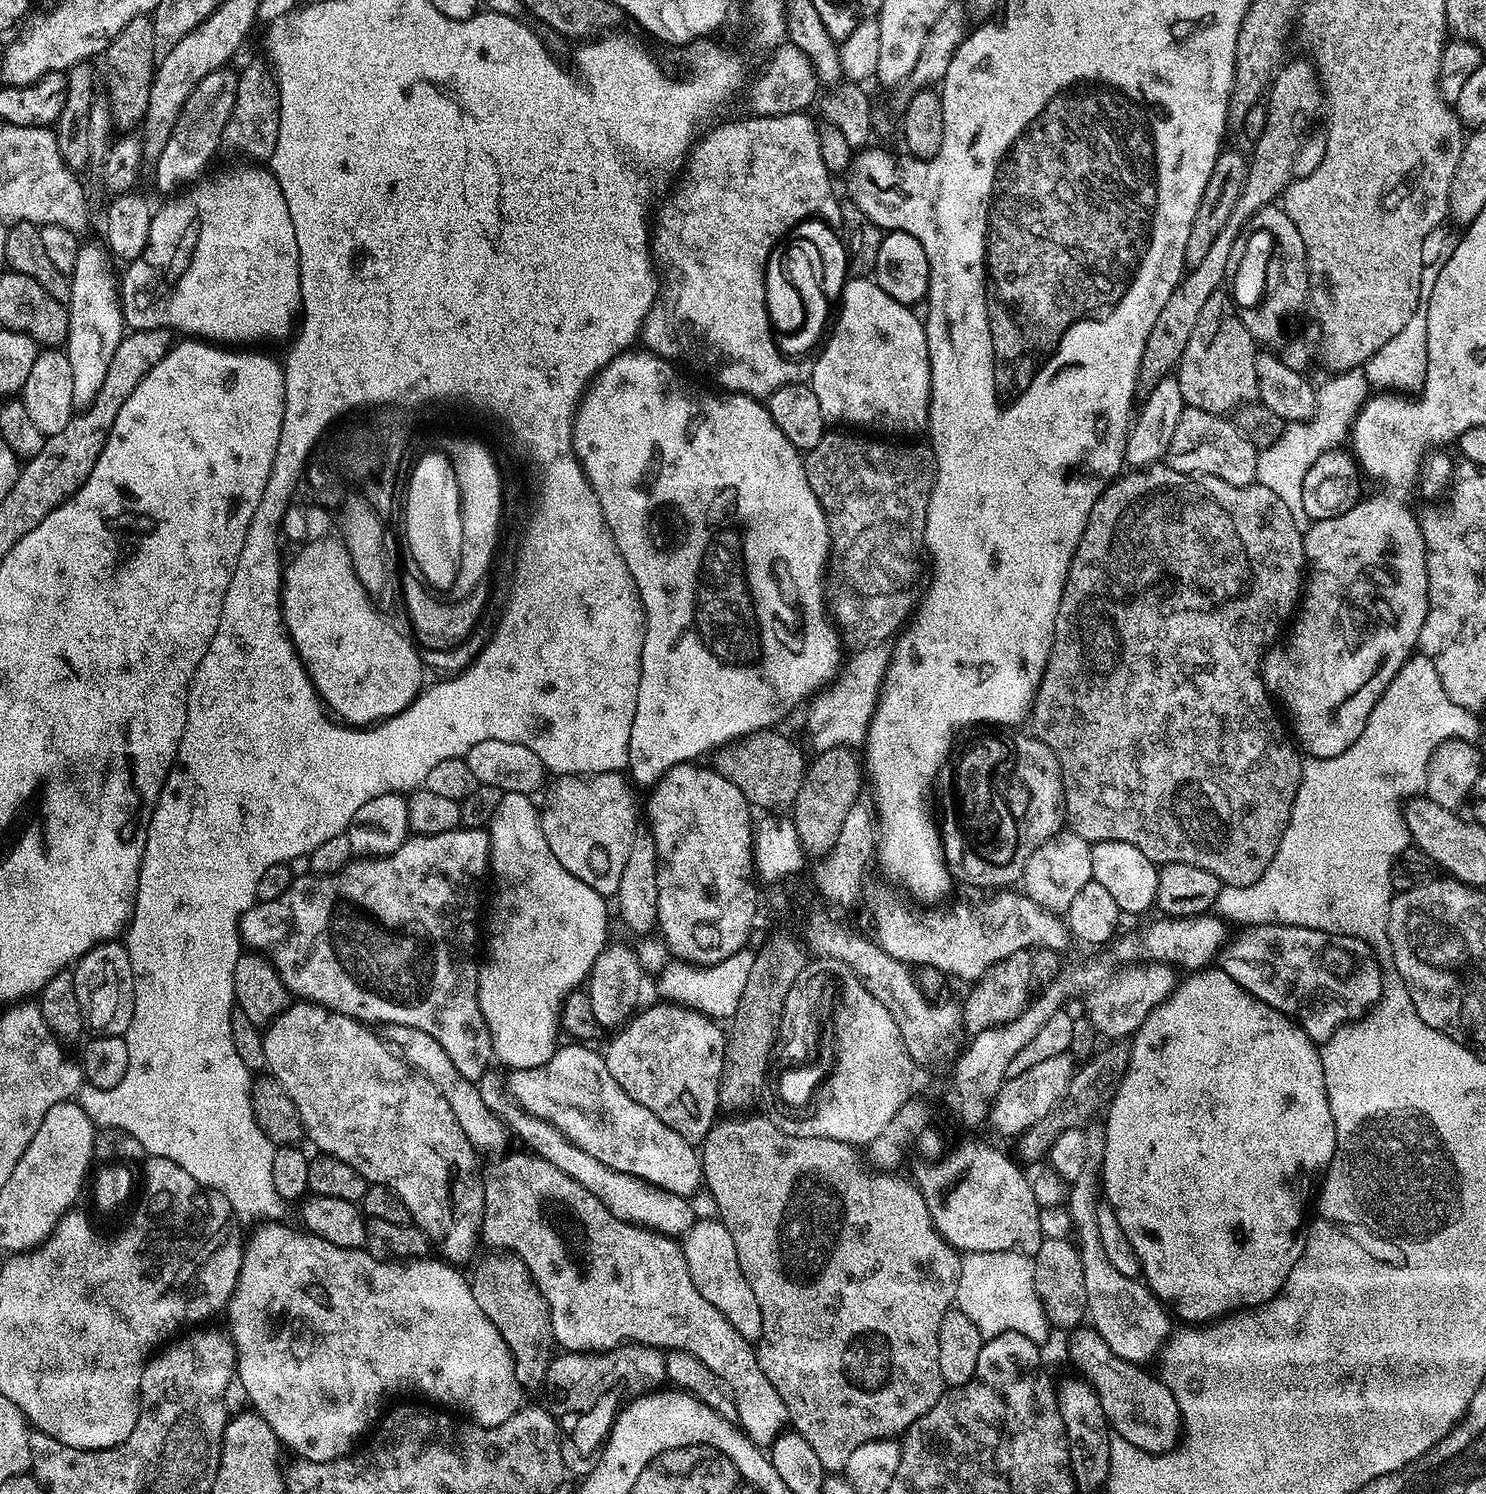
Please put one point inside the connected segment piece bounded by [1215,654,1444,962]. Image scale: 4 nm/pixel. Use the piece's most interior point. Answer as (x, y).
(1333, 870)

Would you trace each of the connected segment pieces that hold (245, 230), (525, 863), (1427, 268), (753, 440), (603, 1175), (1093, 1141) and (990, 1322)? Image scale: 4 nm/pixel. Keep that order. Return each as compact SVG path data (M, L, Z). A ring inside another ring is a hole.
M248 166L241 172L232 172L229 176L220 176L213 184L200 182L195 185L182 200L168 204L161 212L152 217L150 236L145 252L127 265L128 273L123 274L119 285L120 302L123 305L124 322L129 329L141 332L147 328L170 328L177 333L188 332L189 337L203 338L208 342L219 342L224 346L248 346L251 340L280 340L294 328L294 321L301 311L300 306L300 255L298 238L294 238L294 222L290 222L290 210L278 186L276 175L264 166Z
M505 792L502 802L498 802L498 810L494 810L494 818L491 824L488 825L486 831L488 833L488 844L492 847L492 855L490 857L490 868L494 873L494 880L496 876L496 901L492 904L492 913L487 913L486 924L488 920L488 957L483 957L482 963L478 968L478 1002L482 1006L482 1014L486 1018L486 1026L490 1030L490 1038L492 1039L492 1055L497 1061L501 1060L505 1064L505 1069L515 1070L517 1068L533 1068L534 1066L542 1066L552 1057L557 1050L558 1041L556 1041L556 1034L558 1035L558 1023L560 1020L561 1005L572 991L579 989L581 985L587 981L588 973L591 972L594 962L598 958L598 954L603 951L606 945L609 943L608 939L608 908L606 905L605 897L600 896L590 886L586 886L586 882L582 882L578 878L574 878L574 874L570 874L570 870L566 870L562 866L562 862L558 862L558 858L554 858L554 850L550 850L550 846L546 846L546 838L542 834L542 826L540 825L540 814L537 805L532 805L533 797L527 792Z
M1457 230L1448 231L1440 240L1434 258L1427 259L1419 275L1419 302L1410 316L1410 321L1403 326L1401 333L1390 338L1386 345L1376 351L1362 366L1371 387L1378 390L1395 390L1399 392L1419 391L1425 382L1426 366L1428 365L1428 335L1426 321L1429 314L1428 297L1433 293L1434 284L1442 267L1456 249L1460 234Z
M629 350L621 352L614 357L606 367L596 375L594 383L585 392L580 407L576 411L576 418L572 424L572 449L576 451L576 456L584 466L584 472L592 484L594 494L602 506L602 514L622 558L632 575L632 581L636 587L636 592L640 595L640 601L644 607L644 645L642 646L642 658L640 659L640 685L638 686L638 698L636 699L636 709L634 710L634 726L630 726L630 742L628 743L628 768L630 769L630 780L633 785L648 784L654 786L667 772L679 764L699 761L699 756L715 753L724 747L741 740L743 736L749 736L752 732L762 732L772 730L777 727L779 720L784 720L800 703L811 701L821 690L827 689L841 675L842 665L846 660L844 654L845 645L842 643L841 633L837 625L830 619L830 608L826 603L826 569L830 564L830 549L832 547L832 534L828 526L828 519L818 502L814 498L814 490L810 490L810 482L806 478L806 470L801 453L774 426L774 418L770 418L767 407L759 399L751 396L741 396L739 394L719 394L715 396L712 392L699 392L692 384L687 384L682 377L676 373L677 365L673 361L664 359L663 356L656 355L655 352L647 350Z
M489 1070L478 1081L478 1087L482 1102L495 1116L499 1116L504 1121L509 1133L515 1139L517 1136L525 1144L521 1145L531 1155L542 1157L546 1162L550 1162L550 1166L558 1166L558 1170L562 1170L562 1174L566 1174L566 1178L574 1178L574 1182L578 1182L578 1186L586 1186L586 1190L590 1190L590 1194L594 1194L594 1198L598 1198L598 1202L605 1204L616 1218L627 1220L629 1223L638 1224L641 1227L654 1225L655 1231L673 1238L679 1237L685 1231L686 1223L684 1224L683 1212L687 1210L689 1204L685 1197L661 1192L645 1183L644 1180L638 1180L633 1176L616 1172L613 1168L602 1166L602 1162L598 1162L598 1158L586 1154L586 1150L574 1146L574 1142L567 1140L562 1134L562 1130L558 1130L558 1126L521 1108L509 1091L505 1077L499 1076L496 1070ZM656 1208L664 1208L664 1220L658 1221L657 1224L654 1223Z
M1096 1127L1084 1132L1086 1160L1078 1178L1071 1181L1066 1199L1066 1207L1068 1206L1068 1214L1076 1234L1074 1238L1083 1267L1086 1316L1091 1327L1103 1338L1114 1354L1124 1361L1132 1361L1142 1366L1150 1363L1148 1361L1163 1351L1172 1333L1171 1315L1167 1307L1141 1279L1118 1273L1102 1247L1096 1205L1100 1194L1100 1171L1104 1163L1105 1132L1101 1127Z
M969 1252L961 1259L955 1307L987 1338L1003 1332L1026 1334L1043 1345L1050 1325L1034 1288L1033 1257L1023 1252Z

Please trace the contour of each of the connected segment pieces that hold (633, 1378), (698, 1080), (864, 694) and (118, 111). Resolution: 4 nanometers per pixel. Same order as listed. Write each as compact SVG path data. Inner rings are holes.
M626 1344L610 1352L561 1351L553 1355L542 1388L543 1391L548 1391L548 1396L552 1399L550 1411L556 1417L561 1433L566 1437L567 1443L568 1440L572 1443L572 1448L578 1455L595 1457L601 1451L604 1441L612 1430L612 1423L615 1422L626 1398L643 1392L655 1393L661 1387L659 1384L663 1385L667 1381L664 1358L665 1353L661 1349L652 1348L648 1344Z
M657 1002L653 1008L637 1011L615 1033L608 1044L608 1052L603 1053L606 1066L626 1092L650 1114L654 1114L663 1124L670 1126L688 1144L699 1145L718 1119L716 1110L721 1107L719 1098L719 1078L722 1074L724 1043L726 1032L717 1021L704 1016L694 1009L680 1004Z
M887 643L859 647L856 650L857 653L847 659L842 677L832 687L819 693L811 701L810 707L812 708L808 712L806 728L811 736L810 742L814 748L813 751L819 753L843 745L850 748L863 745L863 742L867 739L868 724L872 720L879 703L879 696L891 662L891 651L891 647Z
M151 15L139 16L138 18L130 18L130 22L126 22L126 26L122 26L122 30L108 44L106 59L108 59L108 68L112 71L112 82L108 94L113 111L114 124L117 129L128 128L124 130L132 130L135 124L136 127L143 125L144 115L150 106L150 86L158 63L154 54L155 37Z

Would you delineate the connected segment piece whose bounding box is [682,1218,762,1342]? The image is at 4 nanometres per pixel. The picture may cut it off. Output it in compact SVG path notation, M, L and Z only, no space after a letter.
M719 1218L700 1220L689 1227L682 1236L682 1247L686 1266L690 1270L690 1278L694 1278L694 1286L698 1286L698 1294L706 1298L749 1342L759 1341L762 1334L762 1310L758 1310L758 1298L754 1298L754 1290L750 1290L750 1282L742 1274L742 1266L738 1266L738 1250L734 1250L734 1238L730 1238L730 1230Z

